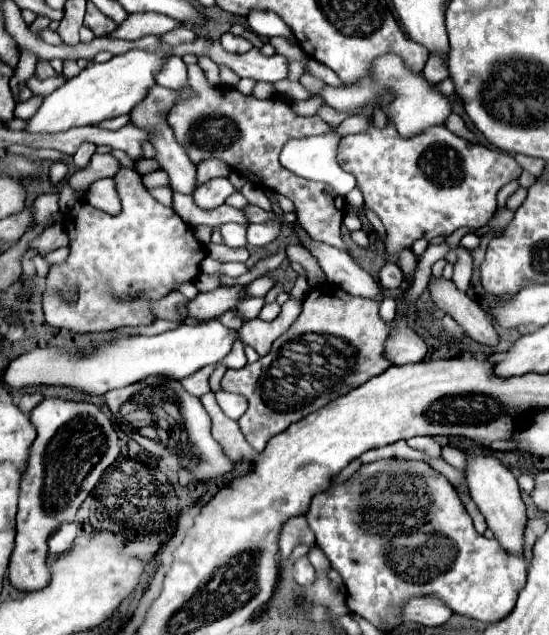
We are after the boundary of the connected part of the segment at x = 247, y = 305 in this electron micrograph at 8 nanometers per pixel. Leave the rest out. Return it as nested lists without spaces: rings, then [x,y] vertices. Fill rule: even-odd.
[[[247,297],[247,299],[241,301],[241,305],[237,305],[235,311],[245,313],[245,321],[249,321],[249,319],[255,319],[259,315],[259,311],[261,311],[263,305],[265,305],[263,297]]]

